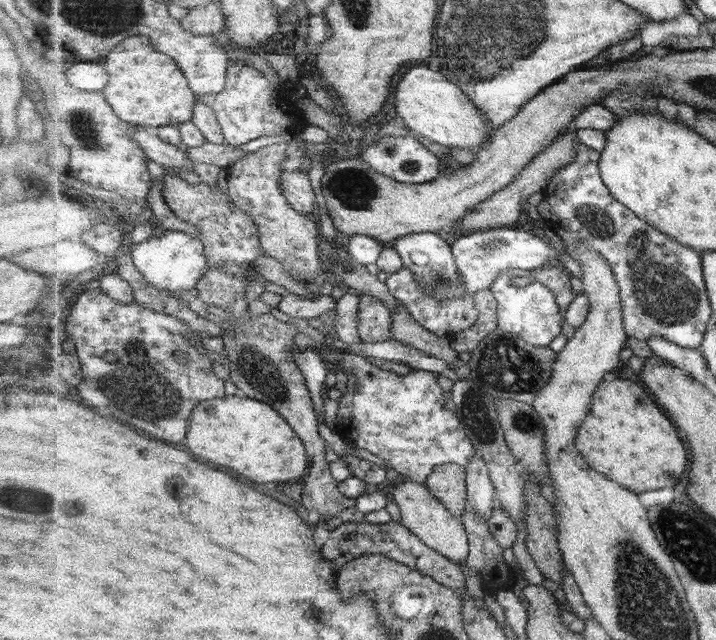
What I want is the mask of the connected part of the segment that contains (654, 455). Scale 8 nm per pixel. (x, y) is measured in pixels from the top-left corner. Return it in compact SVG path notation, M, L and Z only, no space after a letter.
M618 377L605 378L599 385L597 398L593 398L593 414L585 418L577 446L581 446L581 452L595 470L601 470L601 474L629 486L637 494L679 484L689 464L689 454L677 428L651 394L637 382Z

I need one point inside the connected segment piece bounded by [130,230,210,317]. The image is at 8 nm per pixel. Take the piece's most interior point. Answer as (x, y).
(175, 262)

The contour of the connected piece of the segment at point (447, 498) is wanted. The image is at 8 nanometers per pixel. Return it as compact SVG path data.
M450 462L436 466L428 476L425 484L431 492L445 503L445 506L456 515L461 516L468 508L467 468Z

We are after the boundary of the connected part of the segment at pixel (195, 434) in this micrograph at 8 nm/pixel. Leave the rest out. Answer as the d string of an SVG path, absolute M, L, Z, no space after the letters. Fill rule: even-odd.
M239 392L200 402L192 410L185 444L201 460L229 466L259 484L297 480L305 476L305 470L311 465L303 440L289 422L273 406Z

